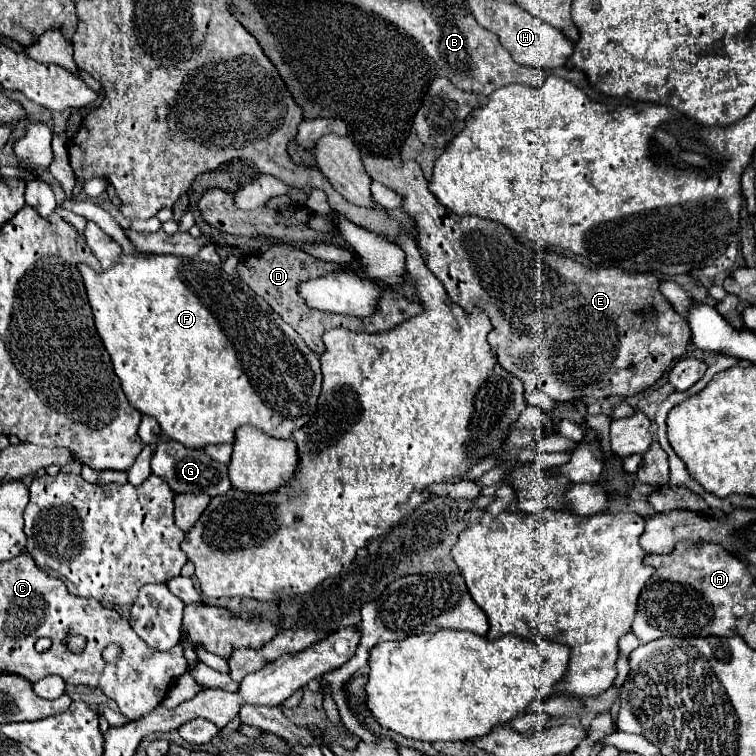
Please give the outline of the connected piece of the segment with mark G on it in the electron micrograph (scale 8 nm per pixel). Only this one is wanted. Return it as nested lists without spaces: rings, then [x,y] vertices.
[[[161,441],[151,459],[153,475],[165,479],[175,493],[207,493],[209,497],[219,497],[231,489],[227,465],[213,461],[205,451],[187,449],[177,441]]]

